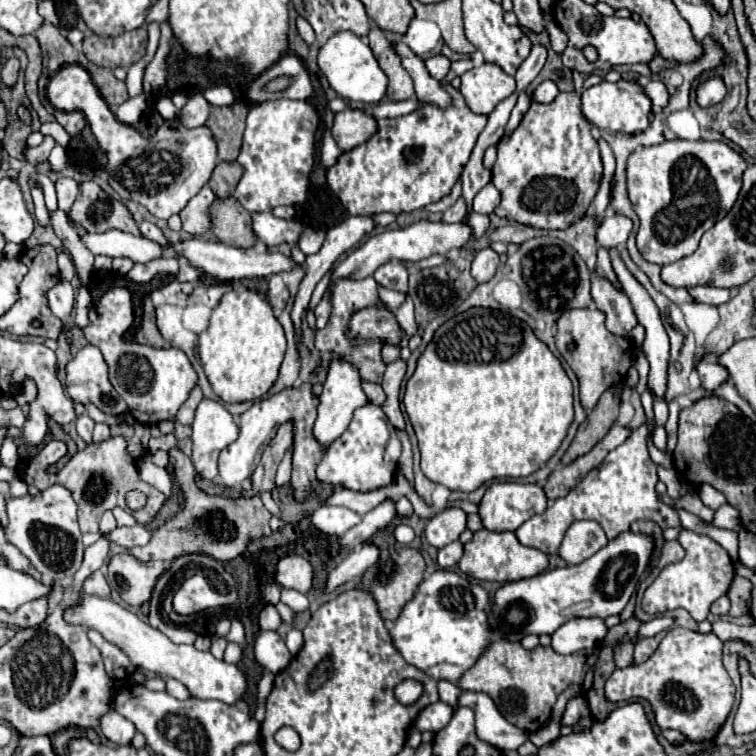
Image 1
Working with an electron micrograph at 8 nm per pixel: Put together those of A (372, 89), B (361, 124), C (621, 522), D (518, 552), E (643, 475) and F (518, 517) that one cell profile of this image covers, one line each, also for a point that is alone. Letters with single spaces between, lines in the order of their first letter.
A
B
C E
D
F

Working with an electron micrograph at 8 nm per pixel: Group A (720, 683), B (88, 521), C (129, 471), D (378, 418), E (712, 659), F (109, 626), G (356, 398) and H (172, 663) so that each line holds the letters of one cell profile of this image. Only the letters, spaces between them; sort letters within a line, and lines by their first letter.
A E
B C
D
F H
G

